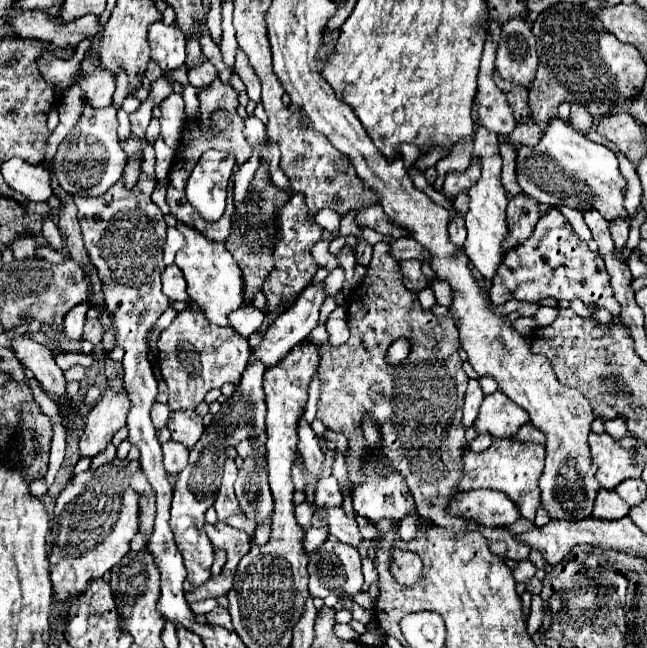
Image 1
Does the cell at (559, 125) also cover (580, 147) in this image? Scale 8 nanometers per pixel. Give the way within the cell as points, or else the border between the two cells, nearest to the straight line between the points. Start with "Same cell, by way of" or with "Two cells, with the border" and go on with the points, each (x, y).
Same cell, by way of (560, 145)

